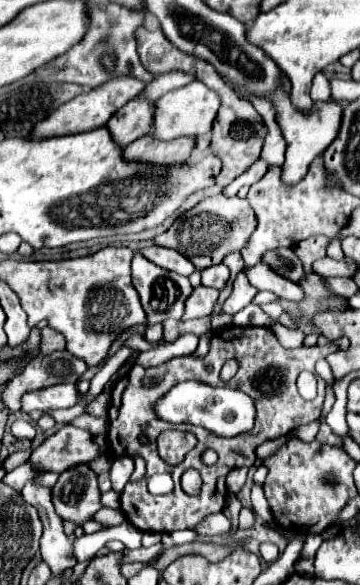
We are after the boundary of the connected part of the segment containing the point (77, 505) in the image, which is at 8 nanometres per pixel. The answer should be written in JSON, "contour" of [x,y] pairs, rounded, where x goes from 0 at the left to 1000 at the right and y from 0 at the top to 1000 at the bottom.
{"contour":[[[242,793],[175,807],[164,814],[164,824],[147,831],[147,862],[175,889],[197,889],[214,896],[203,913],[225,920],[236,913],[225,896],[258,889],[258,882],[281,868],[269,810],[253,807]]]}

